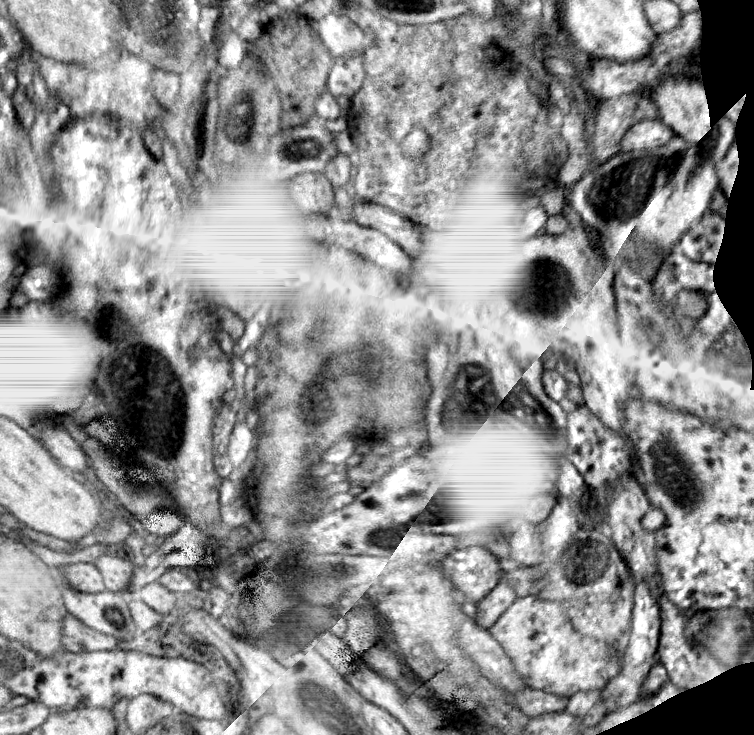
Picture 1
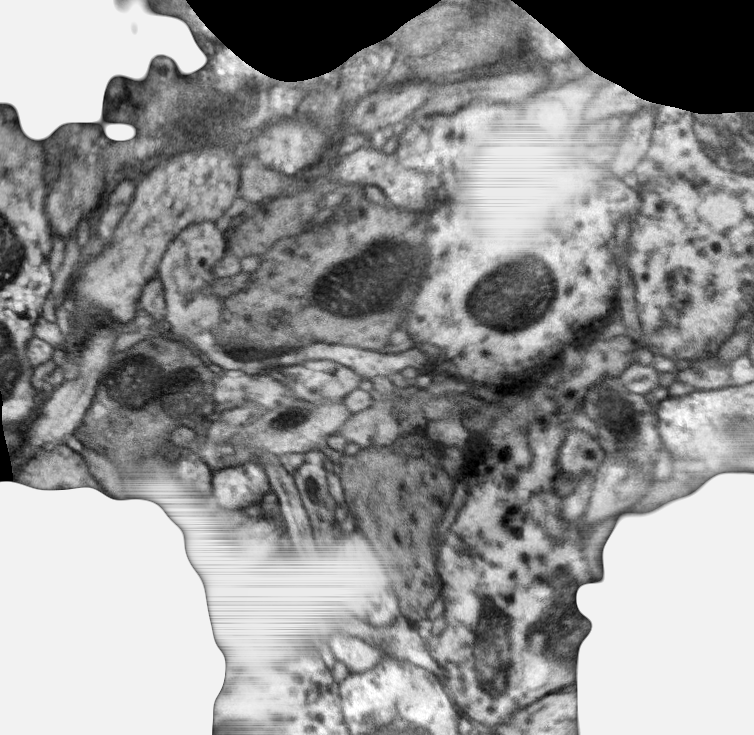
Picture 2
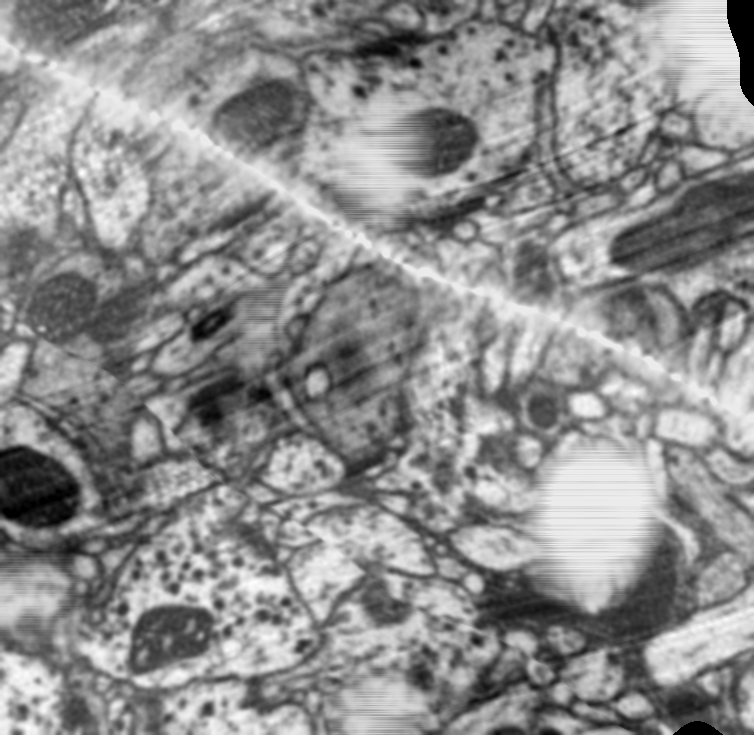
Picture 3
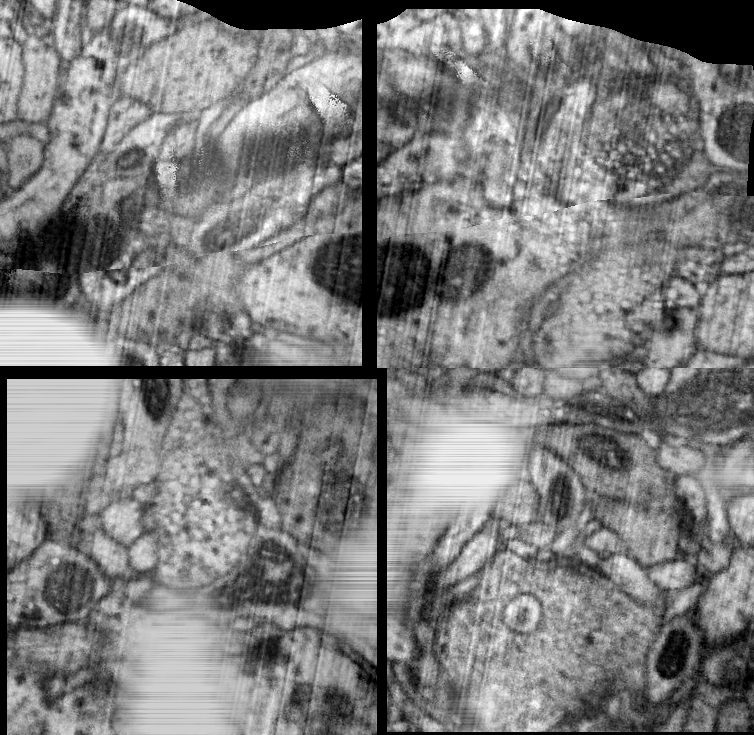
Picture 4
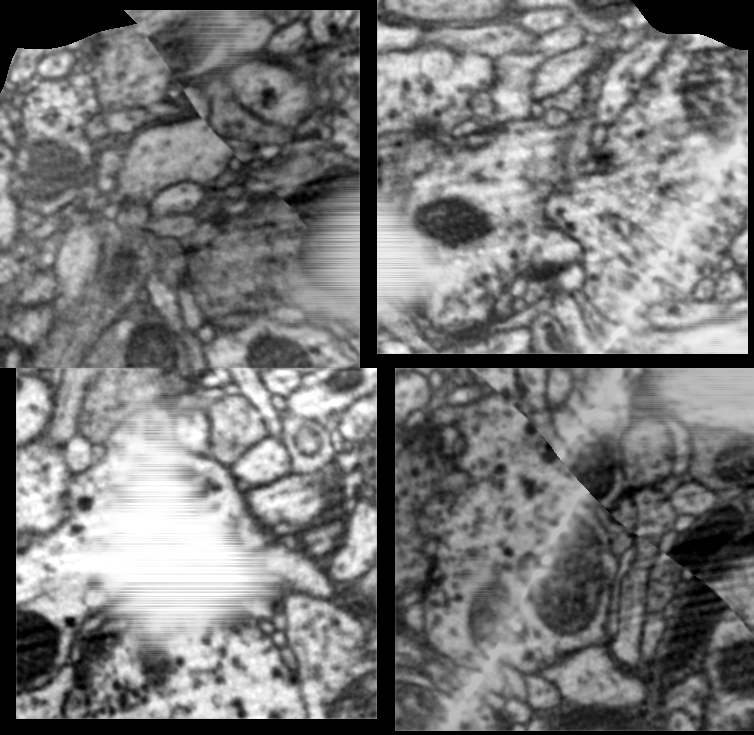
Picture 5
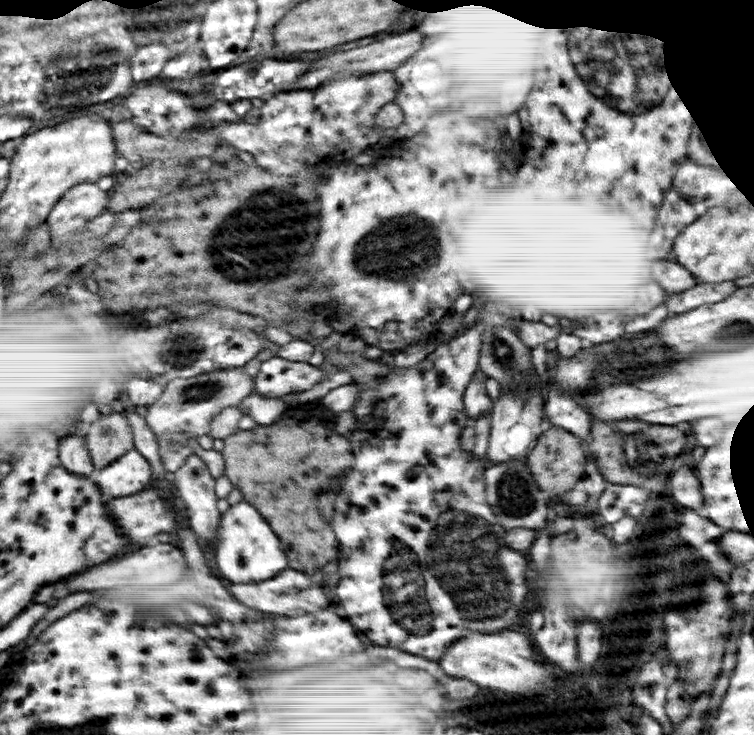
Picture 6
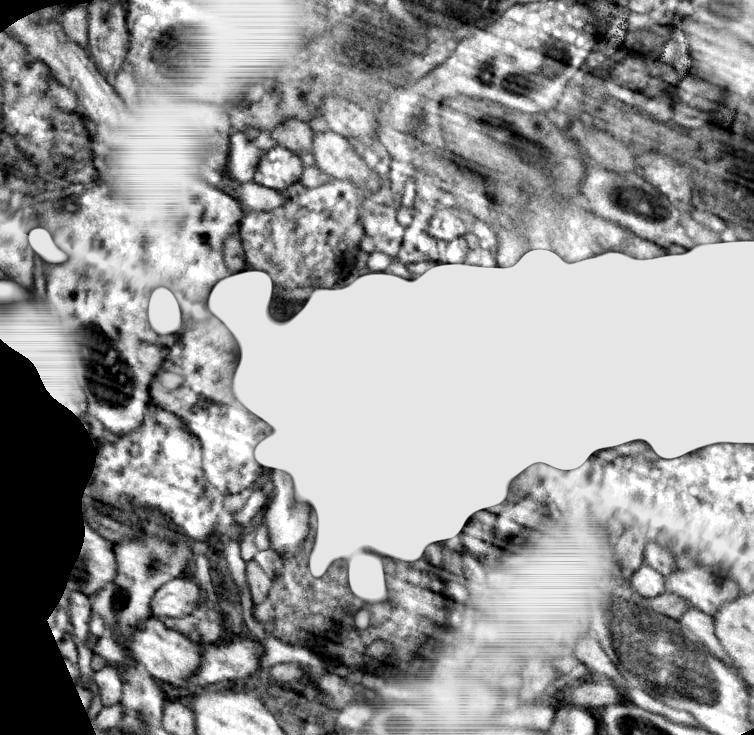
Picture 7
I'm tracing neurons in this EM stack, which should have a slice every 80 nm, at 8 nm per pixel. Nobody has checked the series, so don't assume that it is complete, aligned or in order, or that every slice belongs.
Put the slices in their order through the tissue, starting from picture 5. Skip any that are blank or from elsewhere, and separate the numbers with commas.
5, 6, 2, 3, 7, 4, 1

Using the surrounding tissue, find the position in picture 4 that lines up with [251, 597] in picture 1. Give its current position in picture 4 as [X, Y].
[127, 305]

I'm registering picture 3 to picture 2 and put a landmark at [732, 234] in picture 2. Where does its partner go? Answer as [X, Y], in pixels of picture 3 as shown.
[643, 66]

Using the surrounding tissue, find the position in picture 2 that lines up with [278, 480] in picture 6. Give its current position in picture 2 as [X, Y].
[388, 509]

